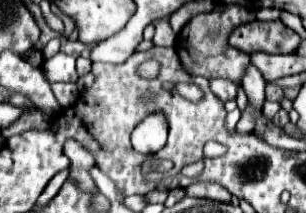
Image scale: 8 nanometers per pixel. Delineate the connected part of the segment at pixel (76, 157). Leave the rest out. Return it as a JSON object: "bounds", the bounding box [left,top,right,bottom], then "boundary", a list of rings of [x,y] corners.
{"bounds":[63,140,95,188],"boundary":[[[67,140],[67,144],[63,146],[63,152],[71,160],[71,176],[69,178],[79,180],[79,188],[95,186],[95,182],[89,176],[89,166],[95,164],[95,158],[91,158],[87,148],[83,148],[83,144],[75,144],[75,140]]]}

